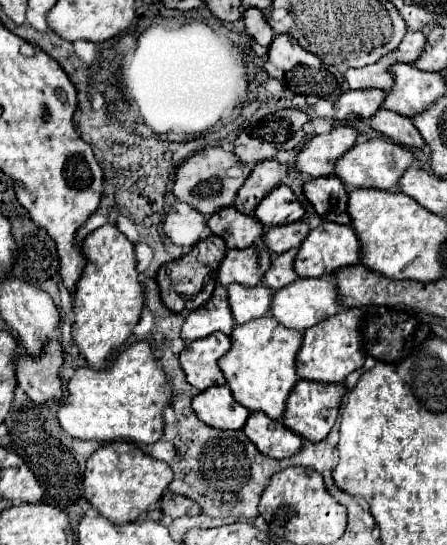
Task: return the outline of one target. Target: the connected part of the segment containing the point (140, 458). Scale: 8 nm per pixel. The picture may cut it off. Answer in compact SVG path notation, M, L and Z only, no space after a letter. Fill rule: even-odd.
M117 441L97 449L85 467L83 477L83 495L85 499L109 521L113 523L129 523L135 521L141 513L149 509L151 503L157 503L165 493L167 485L173 479L173 471L167 463L145 455L137 445Z

